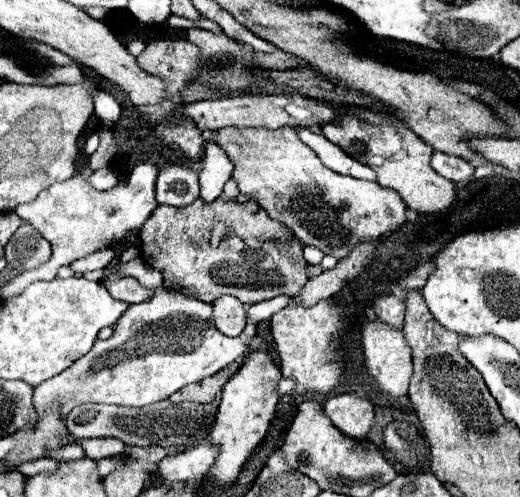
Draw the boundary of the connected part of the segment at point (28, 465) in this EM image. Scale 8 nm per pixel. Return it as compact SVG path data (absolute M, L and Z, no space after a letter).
M41 458L41 460L25 462L17 470L23 472L25 476L35 476L35 474L43 474L43 472L57 472L57 468L59 468L59 460L55 460L55 458Z

